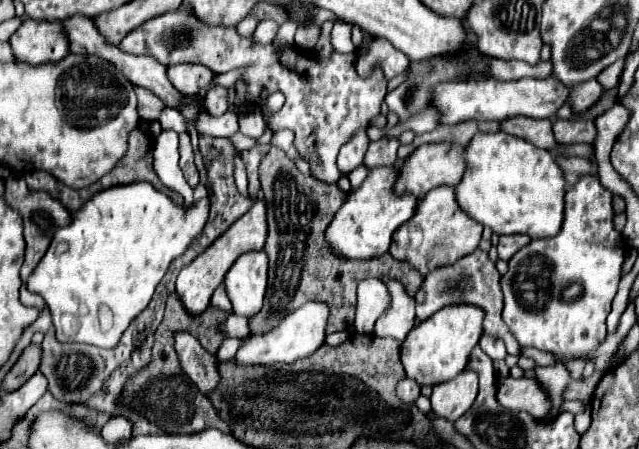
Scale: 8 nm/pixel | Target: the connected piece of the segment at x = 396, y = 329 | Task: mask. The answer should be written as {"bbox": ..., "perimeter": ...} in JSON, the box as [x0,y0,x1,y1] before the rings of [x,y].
{"bbox":[374,278,414,344],"perimeter":[[[382,278],[392,294],[392,304],[384,316],[376,322],[374,334],[380,338],[394,338],[398,344],[404,342],[408,330],[414,328],[414,300],[404,292],[402,284],[392,278]]]}

